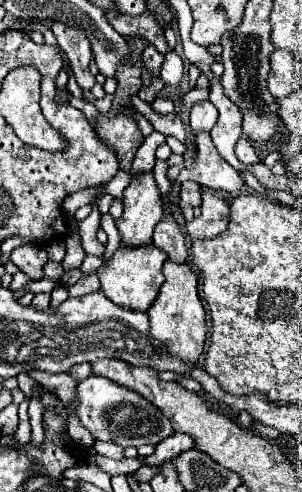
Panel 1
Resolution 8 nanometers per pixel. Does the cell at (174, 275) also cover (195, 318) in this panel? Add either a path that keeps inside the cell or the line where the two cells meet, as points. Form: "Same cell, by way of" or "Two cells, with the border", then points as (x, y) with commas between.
Same cell, by way of (185, 298)

